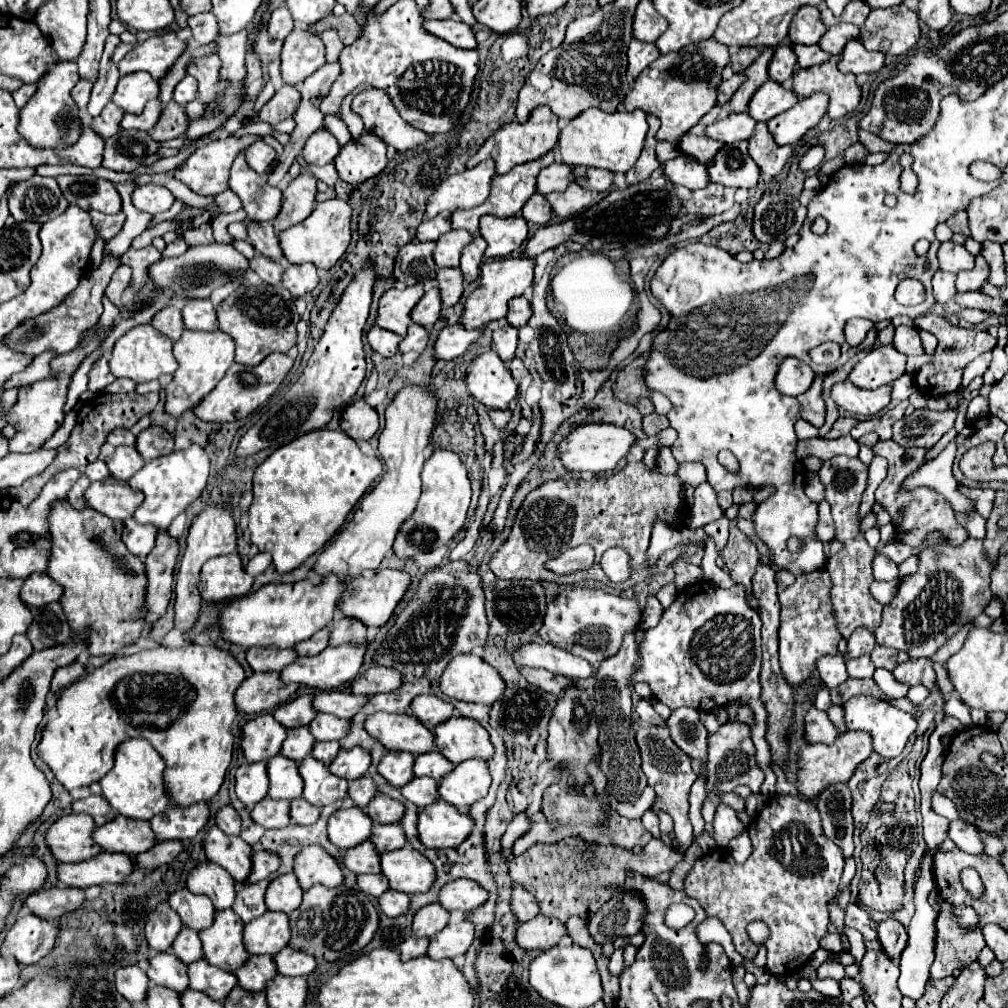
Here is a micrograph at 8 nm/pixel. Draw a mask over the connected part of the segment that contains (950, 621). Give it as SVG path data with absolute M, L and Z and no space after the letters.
M967 539L963 545L937 545L921 551L919 569L901 579L895 599L883 609L883 623L875 631L879 645L909 653L911 657L931 657L965 623L983 613L993 599L989 589L991 563L979 539Z

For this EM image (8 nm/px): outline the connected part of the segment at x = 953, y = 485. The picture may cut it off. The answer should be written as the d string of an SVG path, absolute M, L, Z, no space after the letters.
M951 441L939 457L935 457L925 467L921 467L921 471L907 477L903 481L903 489L907 491L907 489L919 487L919 485L933 487L945 499L949 499L949 503L955 511L969 511L969 505L973 505L973 501L957 491L957 479L951 473L953 459L955 459L955 441Z

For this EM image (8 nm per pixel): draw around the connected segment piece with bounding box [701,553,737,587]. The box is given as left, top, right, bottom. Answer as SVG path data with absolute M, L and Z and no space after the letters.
M705 553L703 561L701 561L701 569L705 573L705 581L709 581L713 585L719 585L719 587L733 587L733 585L737 585L737 581L733 581L727 571L723 571L723 569L719 569L715 565L715 559L717 559L717 555Z

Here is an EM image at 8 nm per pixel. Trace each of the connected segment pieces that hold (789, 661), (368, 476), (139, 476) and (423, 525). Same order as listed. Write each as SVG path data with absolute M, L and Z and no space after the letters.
M825 569L809 575L797 575L795 583L779 593L781 625L779 625L779 661L787 681L797 687L813 671L821 655L837 653L841 633L835 625L835 611L831 603L831 581L825 581Z
M317 429L293 439L291 443L273 451L255 471L253 503L249 511L251 543L255 543L259 551L269 551L273 555L273 563L279 573L287 573L299 567L309 555L321 549L335 535L349 511L371 487L371 483L381 475L381 471L381 461L377 457L363 455L357 443L343 431Z
M191 445L185 451L173 451L165 457L157 457L155 461L145 463L143 469L129 479L129 485L145 495L143 503L133 513L133 519L137 523L151 523L161 531L167 529L171 521L201 495L201 491L207 485L207 477L209 477L209 457L197 445Z
M445 449L433 451L433 455L423 465L421 479L423 479L423 493L417 503L417 509L399 527L399 533L393 543L393 551L401 559L409 559L417 553L447 545L453 539L453 535L463 527L465 517L467 517L469 499L471 499L471 485L469 485L467 469L463 467L457 453L451 453Z

